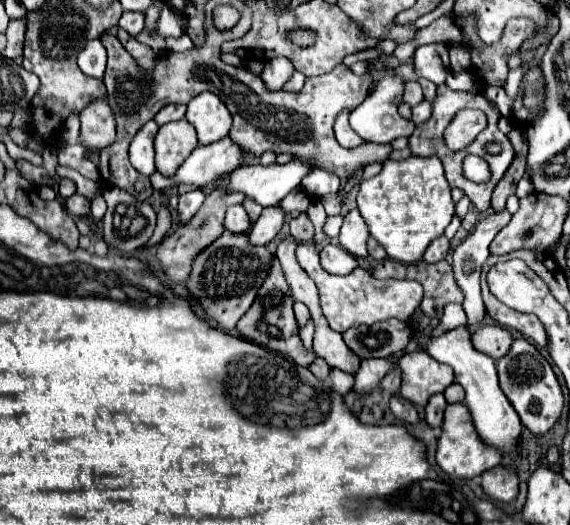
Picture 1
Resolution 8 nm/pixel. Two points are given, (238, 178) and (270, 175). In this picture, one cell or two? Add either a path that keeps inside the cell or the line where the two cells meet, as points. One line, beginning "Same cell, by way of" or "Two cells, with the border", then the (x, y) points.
Same cell, by way of (254, 177)

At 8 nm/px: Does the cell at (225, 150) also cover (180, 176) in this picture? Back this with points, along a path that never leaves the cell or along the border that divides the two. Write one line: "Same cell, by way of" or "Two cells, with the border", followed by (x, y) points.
Same cell, by way of (203, 156)

